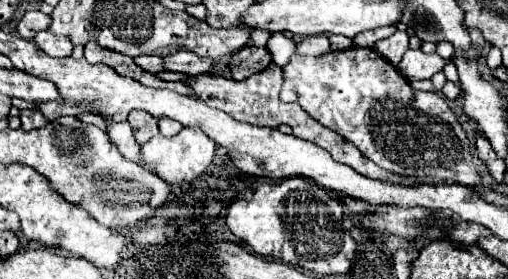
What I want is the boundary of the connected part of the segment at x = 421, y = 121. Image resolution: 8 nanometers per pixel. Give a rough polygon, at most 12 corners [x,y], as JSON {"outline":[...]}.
{"outline":[[373,48],[295,54],[283,102],[377,166],[479,186],[437,92]]}

